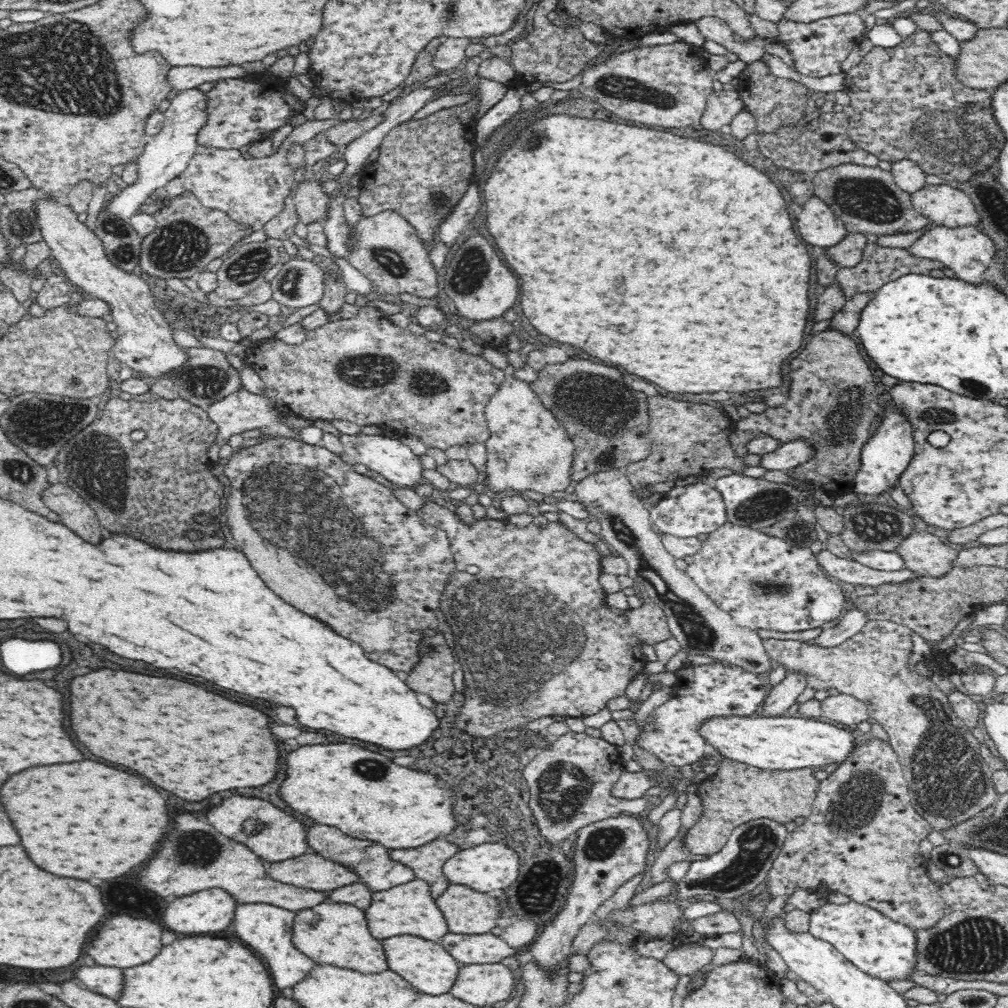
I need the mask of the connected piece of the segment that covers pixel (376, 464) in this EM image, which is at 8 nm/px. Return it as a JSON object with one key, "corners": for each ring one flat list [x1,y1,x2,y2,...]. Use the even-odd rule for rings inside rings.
{"corners":[[358,432,354,435,340,433,343,450,346,456,342,456,348,464,361,470,370,469,379,472,386,480,389,480,396,487,414,488,424,482,422,478,422,463,418,455,412,453,412,449,398,438,390,438,385,434,365,435]]}

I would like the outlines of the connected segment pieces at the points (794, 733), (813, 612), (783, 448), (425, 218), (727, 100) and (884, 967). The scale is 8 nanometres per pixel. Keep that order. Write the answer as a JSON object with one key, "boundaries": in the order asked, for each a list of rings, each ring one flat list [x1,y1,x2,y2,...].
{"boundaries":[[[759,713,748,717,729,715,726,717,713,717,707,719,697,731,708,747,726,757,727,761,742,763,763,770,797,770,806,768,823,769,833,762,845,762,853,749,857,746,854,742,854,733,851,729,840,730,832,724,826,724,824,719,806,719,796,716,761,716]],[[726,521,714,532,707,534,700,550,693,554,694,561,685,573,698,585,714,604,726,611,738,626,752,630,773,630,776,632,798,632,818,628,826,622,841,618,845,595,838,583,830,581,816,561,814,553,807,546,795,547,782,537,768,536,746,525]],[[796,438,780,445,778,450,763,454,761,465,768,470,792,470,814,458,815,448,805,438]],[[476,88,467,89,464,93,471,96,467,102,442,108,441,111,433,112,424,118,412,118,402,122,392,128,382,139,377,160,364,166,360,172,361,193,357,199,360,201,364,217,374,216,384,210,394,210,414,226,418,237,425,244,431,244,437,239,439,225,450,215,453,208,458,205,460,198,464,196,464,192,471,185,474,164,478,164,472,136,481,99,478,97]],[[713,91,706,100,704,112,700,123,706,130,720,130,722,126,730,124,732,118,745,108,744,101,740,98,738,91]],[[850,901,846,904,826,903,810,913,809,933,835,946,859,970,887,983,906,980,918,973,916,930,894,922,881,912]]]}

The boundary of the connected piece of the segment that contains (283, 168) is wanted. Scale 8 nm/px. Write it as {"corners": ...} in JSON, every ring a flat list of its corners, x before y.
{"corners":[[311,118,306,123,289,128,286,140,277,144,269,157,243,158,236,149,218,149,210,147,197,147,196,152,189,160,184,172,179,174,183,187,193,192,202,205,226,212,242,225,248,225,252,231,257,231,275,218,284,207,286,196,295,188,295,169,286,161,286,150,292,144,301,144,310,140,315,134,324,133,332,128,336,118,318,120]]}

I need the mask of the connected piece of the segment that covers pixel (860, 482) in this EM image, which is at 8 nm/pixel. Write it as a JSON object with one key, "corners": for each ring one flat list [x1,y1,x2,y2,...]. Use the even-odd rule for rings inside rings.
{"corners":[[894,403,883,404,884,416,876,432,862,444,860,463,852,490,857,494,884,494,897,484,914,454,913,426,907,416]]}

